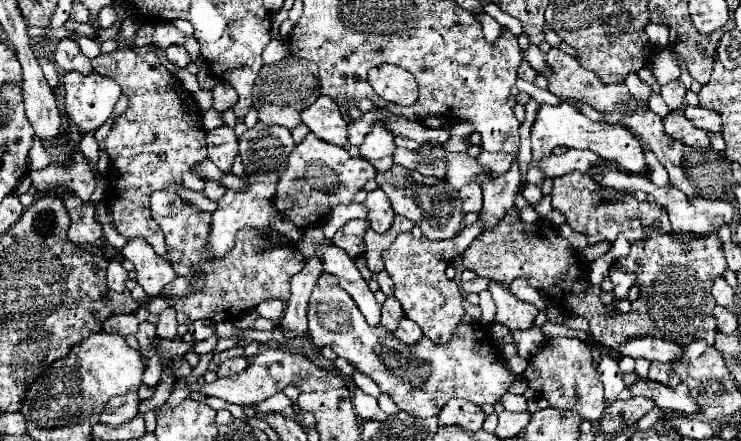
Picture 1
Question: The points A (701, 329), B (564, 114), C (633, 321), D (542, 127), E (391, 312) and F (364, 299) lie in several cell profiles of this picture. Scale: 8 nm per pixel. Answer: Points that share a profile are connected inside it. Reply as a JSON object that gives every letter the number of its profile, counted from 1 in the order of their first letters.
{"A":1,"B":2,"C":1,"D":2,"E":3,"F":4}

